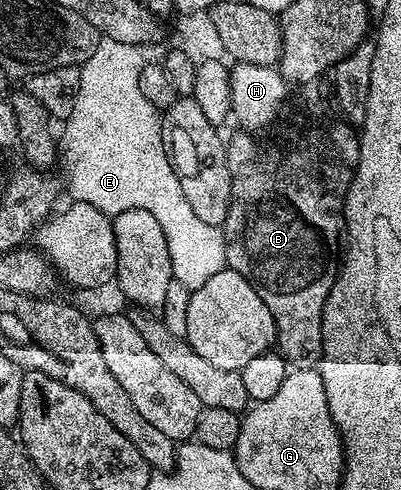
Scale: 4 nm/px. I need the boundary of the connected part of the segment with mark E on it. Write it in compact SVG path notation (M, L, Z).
M102 38L100 40L99 46L95 49L95 53L91 53L91 57L87 62L82 63L81 68L81 80L79 81L79 97L75 97L75 109L71 109L69 118L64 120L63 127L65 127L65 132L60 132L59 135L59 151L63 156L63 163L65 159L65 175L69 178L69 191L73 194L72 198L79 203L86 203L87 205L95 205L95 209L99 209L104 215L110 217L119 214L121 211L126 211L127 209L147 209L147 213L151 213L155 217L155 221L159 221L159 225L163 229L163 237L167 237L167 253L171 253L171 269L173 270L173 278L179 285L187 285L187 289L192 293L195 289L199 289L199 285L207 285L207 281L211 281L211 277L215 277L215 273L226 270L227 264L225 261L225 233L221 227L212 227L207 225L207 221L202 221L197 214L195 214L195 209L191 209L191 204L188 203L187 197L183 193L183 185L179 185L179 177L177 176L177 170L173 168L173 161L169 157L169 152L167 150L167 144L165 141L165 136L163 134L163 119L159 114L158 108L151 105L151 101L147 101L147 97L143 97L143 89L139 85L139 77L141 76L141 68L145 66L147 59L146 56L141 56L143 54L142 48L132 47L131 45L124 43L123 41L115 41L114 39Z

